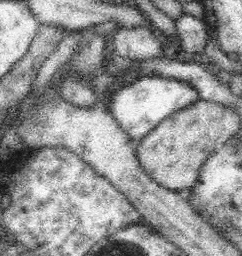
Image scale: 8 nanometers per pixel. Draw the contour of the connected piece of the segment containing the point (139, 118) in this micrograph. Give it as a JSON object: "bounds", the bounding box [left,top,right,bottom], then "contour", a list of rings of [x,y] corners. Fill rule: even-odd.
{"bounds":[108,76,200,140],"contour":[[[141,76],[138,80],[120,87],[110,94],[108,112],[112,112],[114,119],[120,128],[126,131],[126,135],[132,140],[138,140],[148,135],[158,123],[165,120],[172,113],[200,98],[198,90],[184,80],[162,76]]]}

